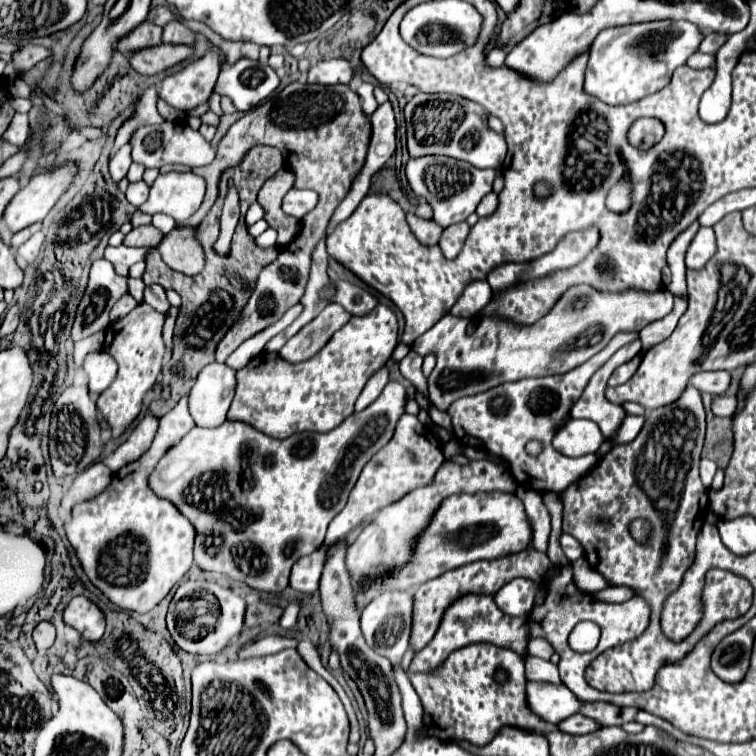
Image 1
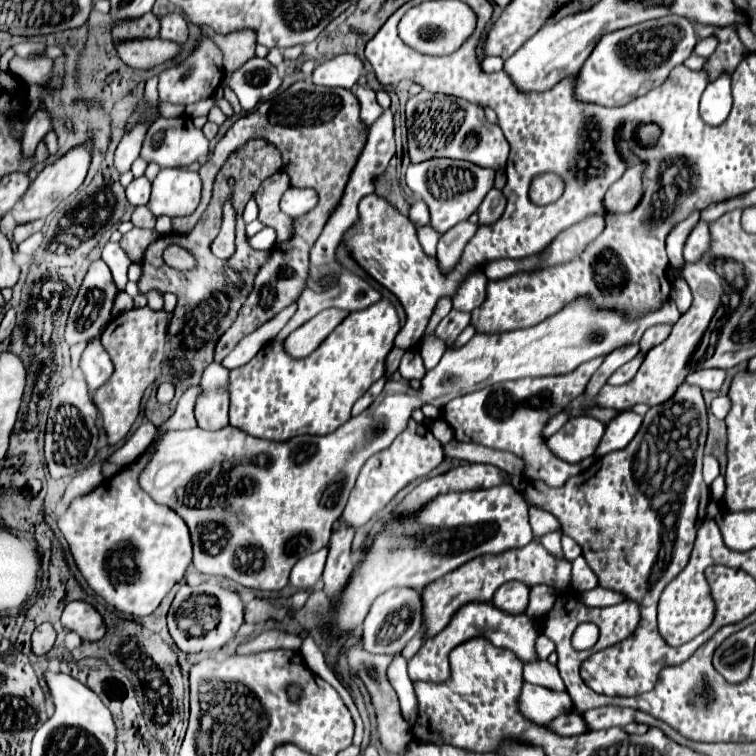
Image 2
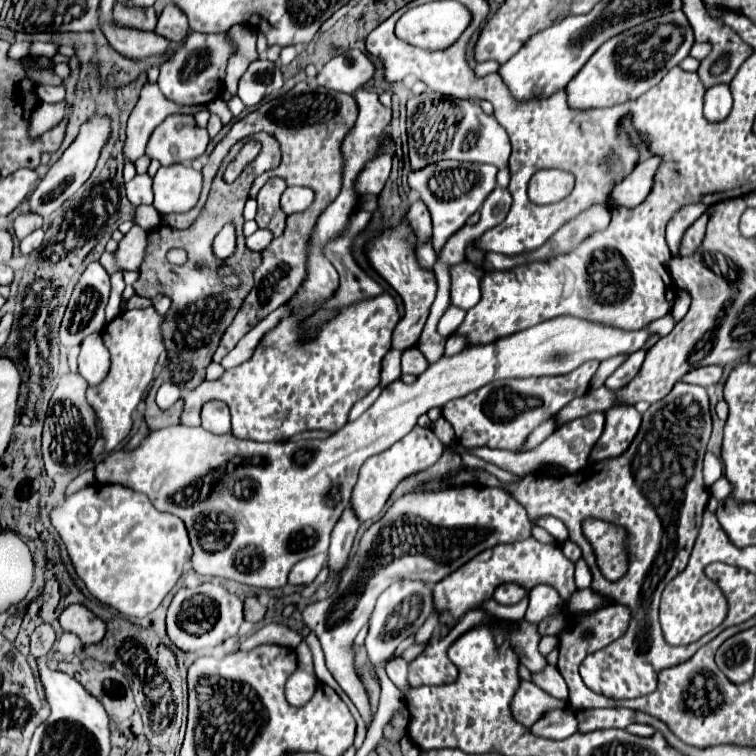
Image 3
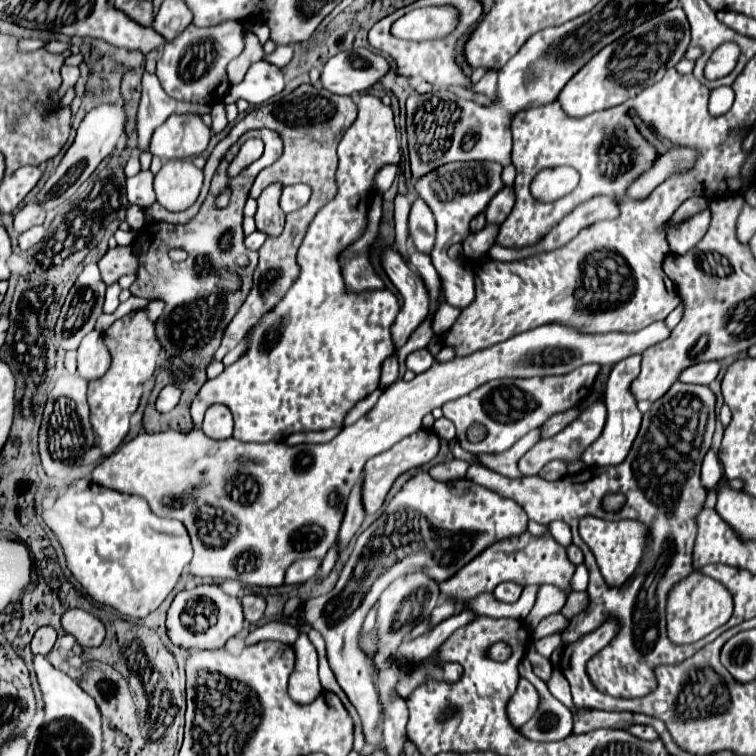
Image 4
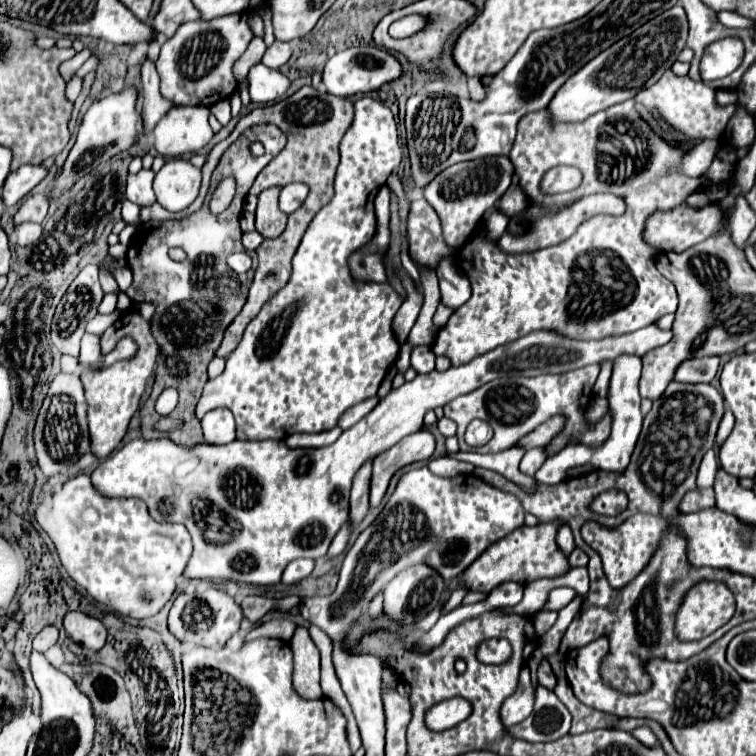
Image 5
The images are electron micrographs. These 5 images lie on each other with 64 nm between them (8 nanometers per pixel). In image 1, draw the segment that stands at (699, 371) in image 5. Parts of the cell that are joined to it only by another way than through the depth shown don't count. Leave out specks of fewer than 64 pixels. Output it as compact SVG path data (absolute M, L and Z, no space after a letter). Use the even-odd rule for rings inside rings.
M700 372L692 376L690 384L698 388L700 392L708 392L712 396L720 396L730 386L730 374L728 372Z

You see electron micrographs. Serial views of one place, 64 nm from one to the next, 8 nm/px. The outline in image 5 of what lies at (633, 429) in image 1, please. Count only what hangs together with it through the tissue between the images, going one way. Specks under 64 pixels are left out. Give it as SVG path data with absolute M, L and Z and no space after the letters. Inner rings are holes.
M618 356L614 360L614 370L612 370L612 378L610 378L610 388L608 388L608 404L610 404L610 414L612 414L612 426L610 426L610 436L604 440L604 444L600 446L566 446L564 450L560 450L558 454L550 456L542 468L536 472L536 480L546 482L546 484L556 484L560 480L564 480L568 468L576 468L582 464L592 464L594 468L600 470L612 470L612 472L622 472L628 466L632 448L636 446L640 428L642 428L642 412L640 412L640 394L638 394L638 378L640 378L640 370L642 370L642 362L640 356Z

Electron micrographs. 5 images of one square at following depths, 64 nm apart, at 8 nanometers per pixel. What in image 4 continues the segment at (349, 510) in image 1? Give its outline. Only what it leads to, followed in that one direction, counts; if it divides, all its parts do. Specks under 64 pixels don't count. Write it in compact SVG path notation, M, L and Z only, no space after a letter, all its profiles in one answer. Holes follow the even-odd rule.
M420 428L420 432L414 432L412 436L400 440L394 445L394 448L386 450L384 454L378 454L378 456L370 458L366 462L366 466L364 466L364 482L362 482L362 506L364 506L364 512L366 514L376 514L382 508L384 498L386 498L388 490L392 488L392 484L396 482L396 478L402 472L408 472L412 468L430 464L436 458L438 452L440 452L440 442L438 442L438 438L434 438L434 432L428 430L428 428Z

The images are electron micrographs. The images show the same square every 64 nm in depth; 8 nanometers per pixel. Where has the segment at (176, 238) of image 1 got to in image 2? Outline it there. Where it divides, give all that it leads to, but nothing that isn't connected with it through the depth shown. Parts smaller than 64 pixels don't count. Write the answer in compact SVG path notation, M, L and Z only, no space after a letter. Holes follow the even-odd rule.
M170 244L164 250L164 262L174 268L174 270L194 270L196 268L196 256L192 252L188 252L188 248L178 246L178 244Z

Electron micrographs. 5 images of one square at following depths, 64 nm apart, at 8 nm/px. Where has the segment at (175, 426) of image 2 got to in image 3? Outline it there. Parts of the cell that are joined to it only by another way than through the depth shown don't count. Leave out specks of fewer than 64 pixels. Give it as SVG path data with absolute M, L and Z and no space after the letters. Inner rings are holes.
M380 294L368 302L342 308L340 314L318 332L316 340L312 340L306 346L298 346L296 330L300 330L302 322L296 322L290 316L260 340L254 356L248 362L226 370L224 376L216 382L202 382L194 390L184 390L182 394L184 410L180 414L180 424L198 426L202 404L206 400L216 398L230 406L231 432L237 438L272 442L272 440L290 440L292 436L306 430L336 432L340 426L348 422L350 408L380 382L380 364L386 352L390 350L392 332L398 326L398 322L400 314L394 298L390 294Z

